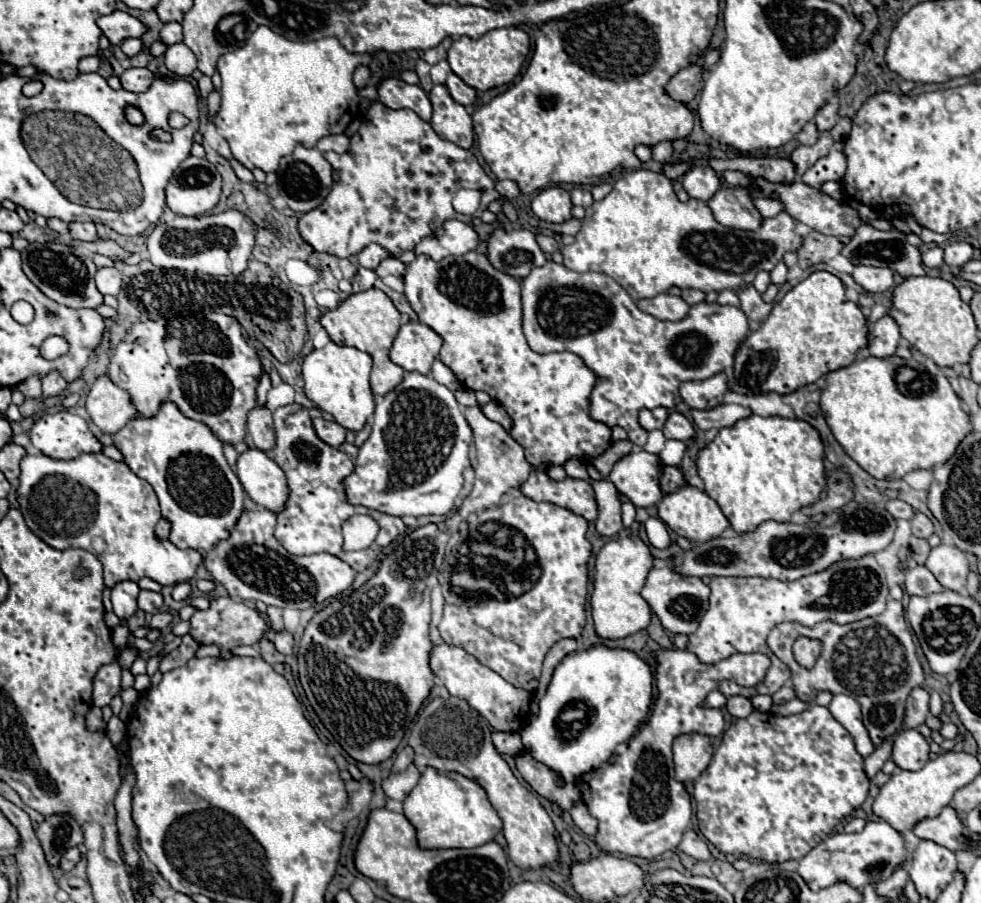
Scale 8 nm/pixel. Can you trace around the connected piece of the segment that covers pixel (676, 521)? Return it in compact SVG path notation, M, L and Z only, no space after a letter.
M681 487L679 491L665 495L657 507L659 507L659 517L663 519L663 523L669 529L673 529L677 535L687 537L689 541L697 541L697 543L709 541L713 537L719 537L729 527L729 521L723 515L721 507L705 491L697 487Z

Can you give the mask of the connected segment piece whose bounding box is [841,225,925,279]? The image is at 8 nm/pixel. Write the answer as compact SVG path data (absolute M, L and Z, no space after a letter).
M861 225L849 243L843 247L841 255L845 255L853 265L871 265L871 267L891 267L891 271L899 273L903 279L913 275L925 275L921 253L917 247L907 243L905 233L901 231L879 231L871 225Z

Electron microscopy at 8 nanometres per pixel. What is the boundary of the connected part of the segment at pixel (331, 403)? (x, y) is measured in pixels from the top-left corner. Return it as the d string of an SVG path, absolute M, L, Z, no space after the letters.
M329 341L323 349L315 349L303 359L303 379L305 379L303 389L307 399L311 399L317 409L331 413L341 427L361 431L375 411L369 373L371 373L371 355L355 347L339 347Z

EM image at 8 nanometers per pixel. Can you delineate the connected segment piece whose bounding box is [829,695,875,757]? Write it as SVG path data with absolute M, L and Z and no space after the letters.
M835 695L829 705L829 711L851 733L859 755L863 755L863 757L871 755L875 745L871 743L871 737L867 735L867 729L863 727L859 703L855 699L851 699L849 695Z

